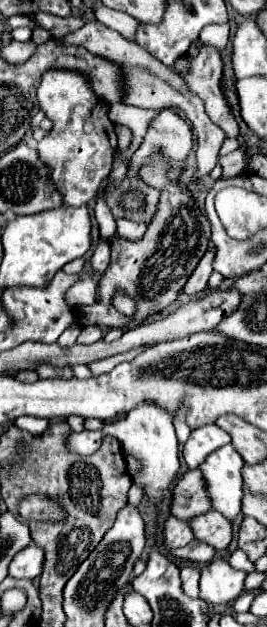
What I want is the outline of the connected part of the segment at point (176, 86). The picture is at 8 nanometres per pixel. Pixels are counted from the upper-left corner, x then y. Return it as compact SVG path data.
M97 20L85 24L77 32L65 34L57 42L63 44L63 46L83 46L93 56L99 56L99 58L105 58L105 60L113 62L121 70L121 78L123 78L121 102L131 104L131 106L139 106L139 108L181 108L187 114L189 122L193 124L193 128L197 132L197 168L199 170L197 170L193 179L198 181L215 168L217 158L219 158L219 148L221 148L221 144L225 140L225 132L207 116L201 98L195 96L187 88L183 78L177 78L177 74L171 68L159 64L141 46L137 46L135 42L125 40L119 32L107 28L105 24L101 24Z

